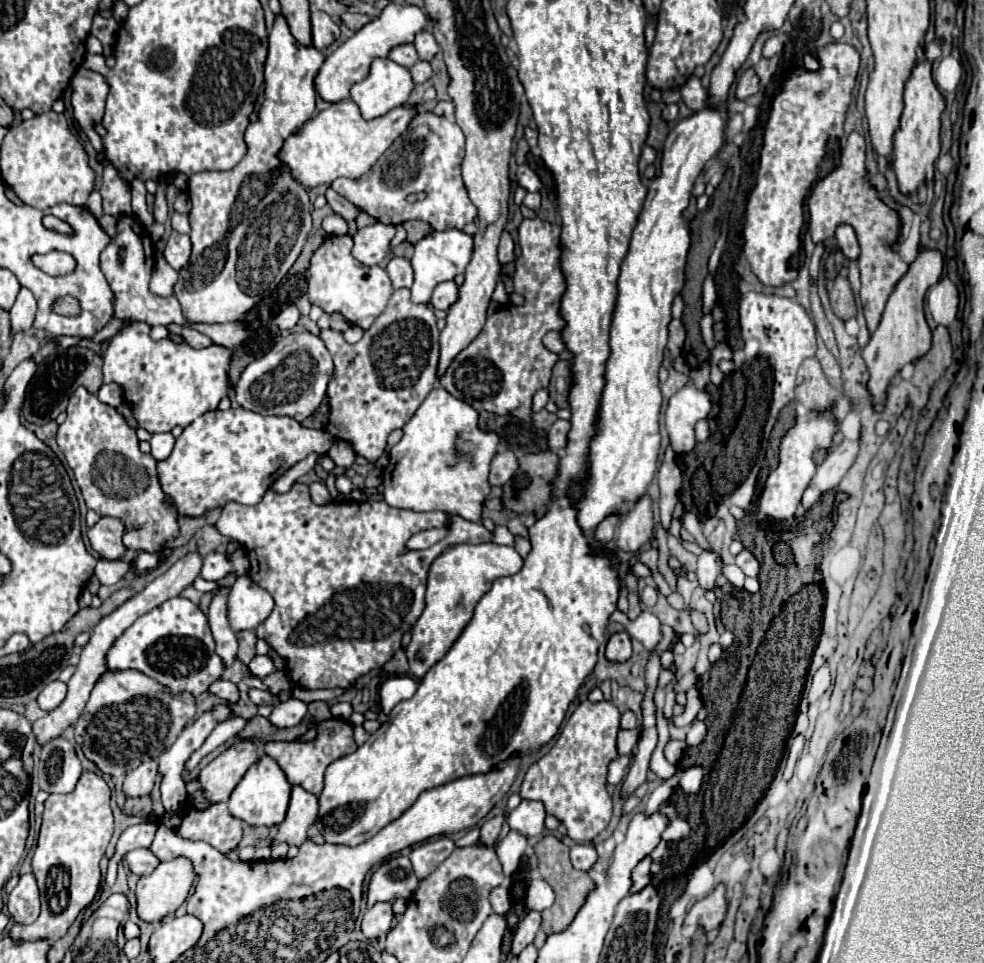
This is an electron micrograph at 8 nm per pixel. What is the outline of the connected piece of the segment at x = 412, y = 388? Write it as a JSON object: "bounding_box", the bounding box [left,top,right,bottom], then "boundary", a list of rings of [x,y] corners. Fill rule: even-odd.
{"bounding_box":[319,288,439,462],"boundary":[[[399,288],[389,298],[385,312],[371,324],[369,330],[365,330],[365,336],[357,344],[347,344],[335,330],[321,330],[319,336],[335,362],[335,372],[327,388],[331,404],[327,432],[333,438],[351,442],[359,456],[375,462],[385,452],[389,432],[403,428],[403,424],[407,424],[407,420],[411,420],[411,416],[417,412],[419,404],[423,404],[429,392],[437,386],[439,330],[433,308],[429,304],[411,304],[411,292],[407,288]]]}

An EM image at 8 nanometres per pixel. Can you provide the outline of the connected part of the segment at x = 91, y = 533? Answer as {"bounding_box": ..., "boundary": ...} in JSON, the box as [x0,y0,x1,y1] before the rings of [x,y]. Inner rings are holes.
{"bounding_box":[87,516,127,560],"boundary":[[[103,516],[95,526],[87,530],[91,548],[105,560],[121,560],[121,556],[127,552],[123,544],[123,534],[127,532],[125,524],[117,518]]]}

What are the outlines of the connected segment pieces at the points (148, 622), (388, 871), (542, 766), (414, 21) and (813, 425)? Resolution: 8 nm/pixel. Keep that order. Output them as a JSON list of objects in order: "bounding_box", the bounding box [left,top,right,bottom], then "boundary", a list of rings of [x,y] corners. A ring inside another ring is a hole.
[{"bounding_box":[107,596,225,696],"boundary":[[[175,596],[137,618],[109,650],[107,668],[137,668],[167,686],[171,692],[187,690],[193,696],[207,692],[207,688],[225,672],[225,664],[215,652],[215,640],[205,614],[197,604],[183,596]]]},{"bounding_box":[367,856,419,904],"boundary":[[[395,856],[383,862],[371,876],[367,904],[375,902],[391,902],[397,898],[411,898],[419,880],[411,868],[411,860],[407,856]]]},{"bounding_box":[521,700,621,842],"boundary":[[[583,700],[571,714],[555,746],[523,778],[521,798],[543,802],[545,812],[565,824],[567,836],[575,842],[593,842],[611,820],[613,800],[607,792],[607,768],[619,756],[619,718],[621,712],[613,702]]]},{"bounding_box":[313,4,431,102],"boundary":[[[389,4],[379,18],[375,18],[373,22],[365,24],[359,32],[355,32],[355,36],[351,36],[345,44],[341,44],[325,62],[323,66],[319,68],[315,80],[313,80],[313,88],[315,92],[321,96],[321,100],[325,102],[341,102],[345,98],[349,98],[349,90],[355,82],[361,82],[367,72],[369,72],[369,66],[373,62],[373,58],[379,58],[379,56],[387,56],[389,50],[393,46],[399,46],[399,44],[407,44],[407,42],[413,42],[415,34],[419,30],[425,30],[425,28],[431,28],[431,20],[423,14],[423,10],[419,6],[407,6],[407,4]]]},{"bounding_box":[755,403,835,524],"boundary":[[[801,403],[796,405],[796,421],[795,426],[785,434],[785,438],[781,440],[781,450],[779,450],[779,466],[769,474],[765,488],[761,492],[759,498],[759,508],[755,514],[755,520],[759,524],[765,524],[769,520],[773,522],[781,522],[781,520],[791,520],[797,512],[797,506],[801,502],[801,496],[807,488],[807,484],[811,482],[813,474],[815,474],[815,462],[813,462],[813,452],[817,448],[827,448],[831,444],[831,436],[835,432],[835,424],[833,420],[825,418],[825,416],[817,416],[815,412],[809,412],[803,409]]]}]

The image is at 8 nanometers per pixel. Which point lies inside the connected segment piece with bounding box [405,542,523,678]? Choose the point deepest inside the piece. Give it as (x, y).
(458, 578)

